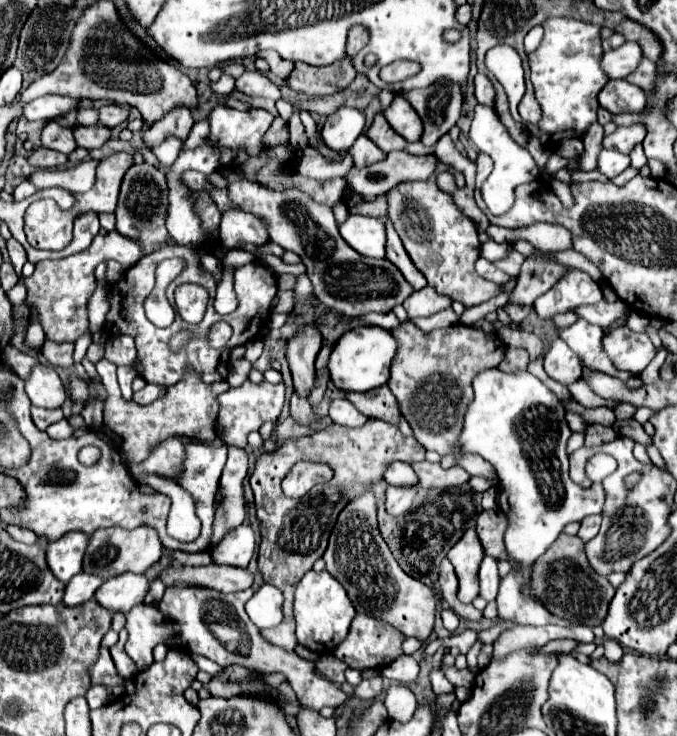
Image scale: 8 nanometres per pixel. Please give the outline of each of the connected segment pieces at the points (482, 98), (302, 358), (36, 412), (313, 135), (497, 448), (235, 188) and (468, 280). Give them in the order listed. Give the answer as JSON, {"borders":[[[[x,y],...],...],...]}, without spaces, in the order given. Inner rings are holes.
{"borders":[[[[485,74],[475,76],[475,98],[483,106],[493,106],[495,102],[495,88]]],[[[315,324],[303,326],[299,334],[287,342],[287,362],[291,368],[295,390],[301,398],[307,398],[315,382],[315,358],[321,350],[323,336]]],[[[33,406],[31,408],[31,416],[33,416],[33,422],[39,430],[47,430],[47,426],[59,422],[63,418],[63,412],[61,410],[45,410],[45,408],[37,408]]],[[[300,111],[300,119],[305,127],[306,134],[309,138],[309,146],[314,147],[318,143],[317,125],[314,119],[312,118],[311,114],[307,111]]],[[[491,368],[475,376],[473,390],[475,398],[467,408],[459,440],[441,464],[443,468],[453,466],[461,452],[479,454],[497,470],[497,506],[509,518],[505,546],[509,556],[521,566],[521,572],[511,570],[501,580],[497,594],[499,618],[529,626],[557,624],[557,618],[543,604],[521,594],[521,586],[527,582],[535,558],[553,544],[569,522],[581,522],[589,514],[601,514],[605,492],[599,484],[583,490],[569,478],[565,446],[571,430],[565,420],[565,410],[561,400],[537,376],[531,372],[507,374]]],[[[231,176],[229,194],[241,210],[263,218],[269,240],[279,244],[283,250],[299,254],[307,268],[307,276],[313,282],[315,296],[329,308],[347,316],[361,316],[369,312],[391,312],[393,306],[403,304],[405,298],[413,294],[411,284],[403,274],[385,258],[365,258],[357,254],[341,238],[337,222],[329,206],[323,206],[311,200],[309,194],[301,190],[283,190],[275,192],[257,182],[247,182],[243,178]]],[[[439,164],[429,180],[423,182],[399,182],[399,186],[387,192],[387,216],[391,218],[407,254],[419,272],[427,278],[427,284],[433,286],[439,294],[445,294],[453,300],[459,300],[465,306],[477,306],[491,296],[497,296],[497,284],[487,282],[475,274],[475,260],[479,256],[479,238],[475,224],[461,214],[453,204],[451,194],[441,192],[437,186],[437,176],[441,172],[453,174],[457,186],[465,186],[463,174],[447,164]]]]}

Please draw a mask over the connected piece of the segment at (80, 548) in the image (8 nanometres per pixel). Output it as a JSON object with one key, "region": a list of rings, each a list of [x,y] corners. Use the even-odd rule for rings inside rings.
{"region":[[[69,532],[57,542],[47,544],[47,564],[55,578],[59,578],[61,582],[69,582],[75,574],[81,572],[87,542],[89,542],[87,534]]]}

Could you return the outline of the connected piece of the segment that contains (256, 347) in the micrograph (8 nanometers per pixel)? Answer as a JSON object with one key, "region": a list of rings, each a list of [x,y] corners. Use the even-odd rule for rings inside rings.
{"region":[[[260,338],[248,342],[245,345],[246,351],[244,354],[244,358],[251,362],[252,364],[255,363],[258,358],[261,356],[262,351],[263,351],[263,343]]]}

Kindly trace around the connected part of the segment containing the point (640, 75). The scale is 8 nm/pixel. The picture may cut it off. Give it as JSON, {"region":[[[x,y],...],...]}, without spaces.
{"region":[[[643,57],[639,66],[637,66],[637,70],[631,72],[625,80],[631,82],[631,84],[635,84],[635,86],[639,86],[639,88],[643,88],[645,92],[649,92],[649,90],[655,88],[655,78],[657,78],[655,64]]]}

